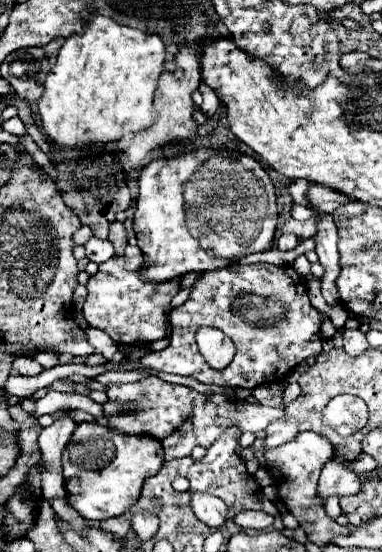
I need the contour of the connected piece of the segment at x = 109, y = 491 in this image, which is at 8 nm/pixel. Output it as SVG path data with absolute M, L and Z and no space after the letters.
M97 422L77 426L63 452L63 474L69 504L85 520L107 520L125 514L141 494L141 486L163 466L161 442L145 434L113 432Z

